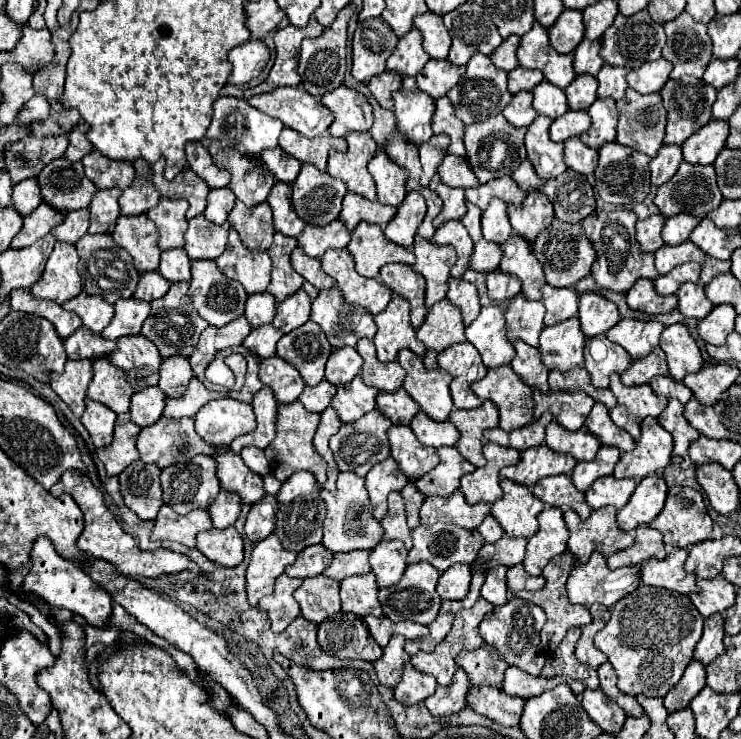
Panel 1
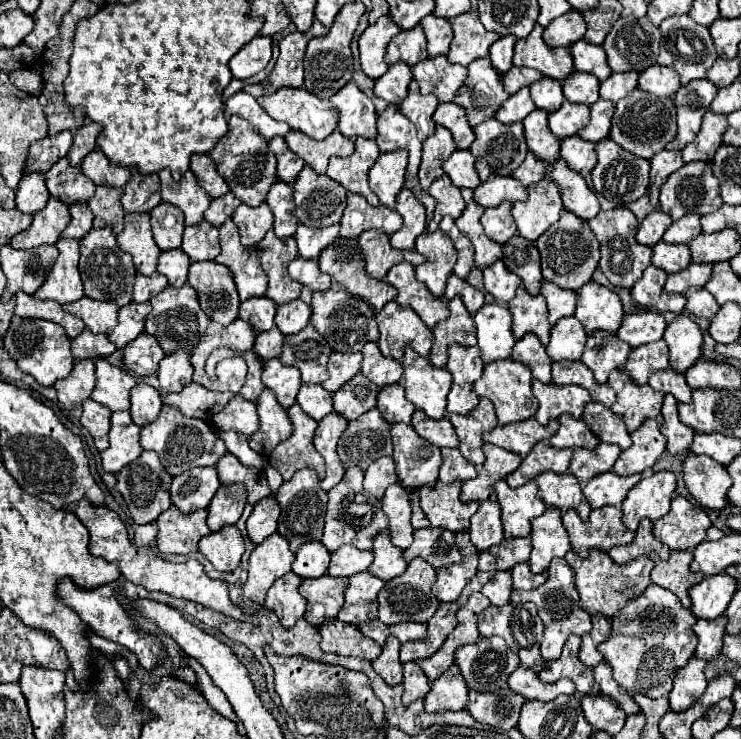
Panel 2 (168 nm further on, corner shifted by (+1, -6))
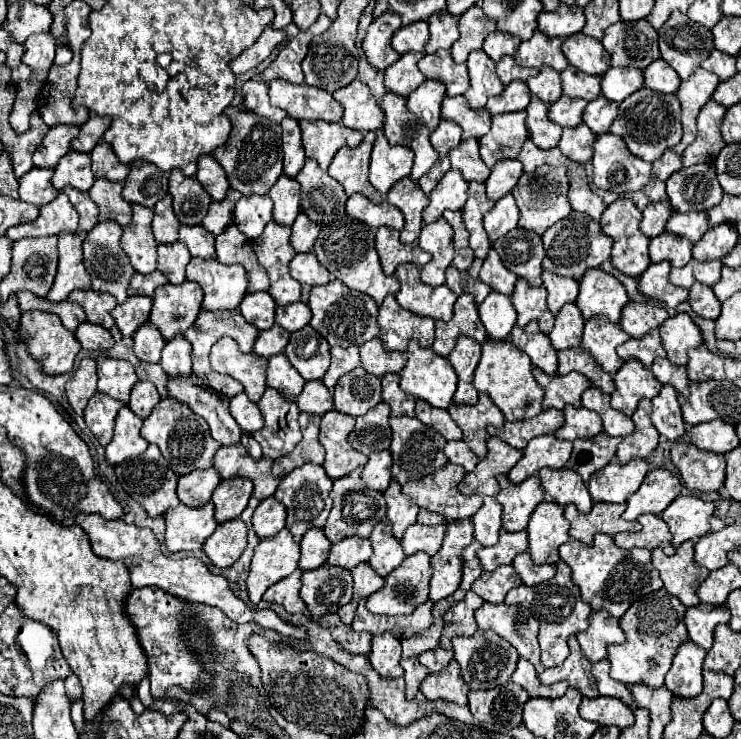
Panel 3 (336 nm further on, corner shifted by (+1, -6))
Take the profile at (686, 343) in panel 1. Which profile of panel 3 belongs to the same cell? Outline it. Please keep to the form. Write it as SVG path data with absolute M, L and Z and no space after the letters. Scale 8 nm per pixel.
M678 313L676 317L666 319L660 327L660 337L668 359L672 359L674 365L686 365L688 351L702 345L700 329L694 325L688 313Z

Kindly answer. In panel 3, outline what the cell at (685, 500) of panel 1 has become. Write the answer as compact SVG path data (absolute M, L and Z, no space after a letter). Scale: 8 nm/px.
M696 495L676 497L662 511L662 519L672 533L672 547L676 549L684 541L698 541L710 533L708 519L712 517L714 507L716 505L712 501L704 501Z

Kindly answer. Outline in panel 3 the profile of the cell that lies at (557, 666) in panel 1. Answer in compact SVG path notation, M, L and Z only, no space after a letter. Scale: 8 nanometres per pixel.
M570 637L568 639L568 645L570 645L570 655L568 659L558 665L558 667L552 667L552 669L546 669L542 675L540 675L540 681L544 685L552 685L556 681L570 681L570 685L574 689L578 689L583 697L596 698L599 696L597 687L590 676L591 674L586 669L591 669L592 664L582 655L580 651L580 645L578 645L578 639L576 637Z

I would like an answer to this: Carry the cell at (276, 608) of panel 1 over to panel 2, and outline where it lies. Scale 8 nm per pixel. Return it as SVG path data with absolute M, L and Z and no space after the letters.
M290 571L268 589L264 605L278 615L282 627L292 627L306 613L306 599L298 593L300 583L302 579Z

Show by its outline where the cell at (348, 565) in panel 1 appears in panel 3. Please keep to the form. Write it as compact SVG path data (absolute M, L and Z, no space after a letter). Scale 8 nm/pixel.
M348 537L342 543L332 545L328 563L342 567L342 569L354 569L360 563L366 563L372 555L372 545L368 539L362 537Z

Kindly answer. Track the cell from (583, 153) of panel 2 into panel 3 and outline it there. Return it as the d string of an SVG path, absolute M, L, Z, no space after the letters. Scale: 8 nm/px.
M580 123L578 127L572 129L564 129L562 131L562 139L558 143L560 151L574 163L586 163L592 159L592 145L596 141L596 135L584 125Z

